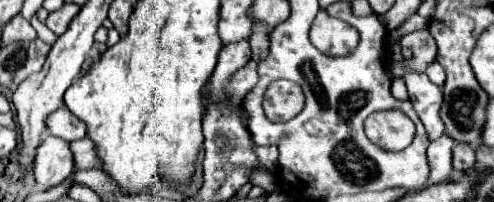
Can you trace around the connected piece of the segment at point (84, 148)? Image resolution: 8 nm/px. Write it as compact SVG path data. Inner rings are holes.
M73 141L71 151L73 151L73 157L75 157L73 175L79 169L89 169L89 167L103 169L103 161L99 161L99 157L95 157L95 145L91 145L91 141Z

